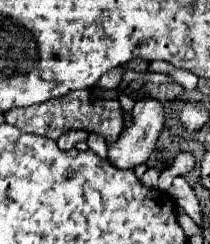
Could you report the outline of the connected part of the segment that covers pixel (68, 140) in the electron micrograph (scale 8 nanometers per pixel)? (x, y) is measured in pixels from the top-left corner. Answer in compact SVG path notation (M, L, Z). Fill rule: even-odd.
M78 130L78 132L66 132L64 136L60 136L60 140L56 142L60 150L72 150L76 146L76 142L88 140L88 132L86 130Z

